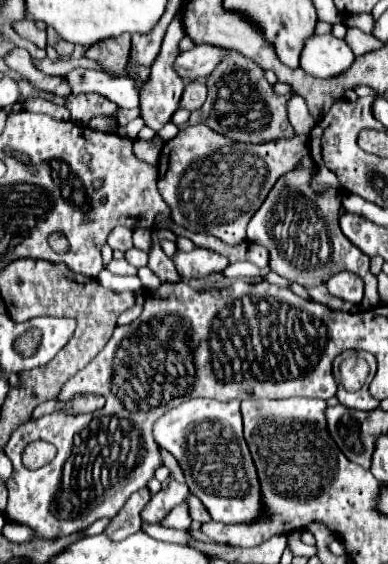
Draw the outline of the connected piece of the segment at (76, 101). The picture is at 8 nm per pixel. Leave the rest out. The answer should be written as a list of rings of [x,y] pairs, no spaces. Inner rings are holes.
[[[98,93],[68,95],[64,105],[70,109],[72,121],[80,125],[86,125],[92,117],[98,117],[98,115],[112,115],[118,109],[116,105],[112,105],[112,101],[108,101],[106,97],[100,97]]]

